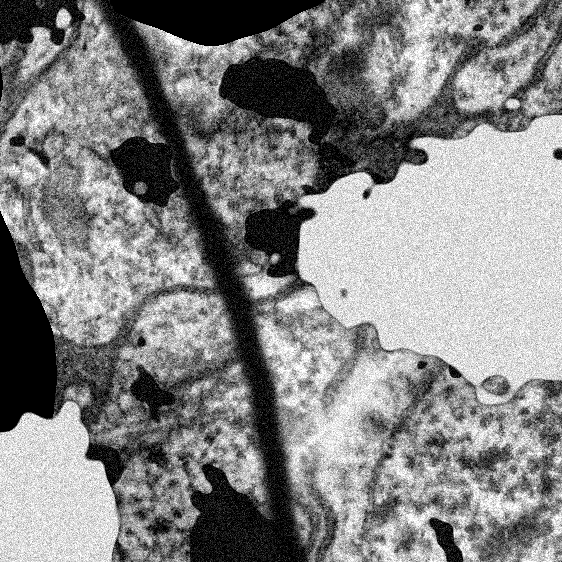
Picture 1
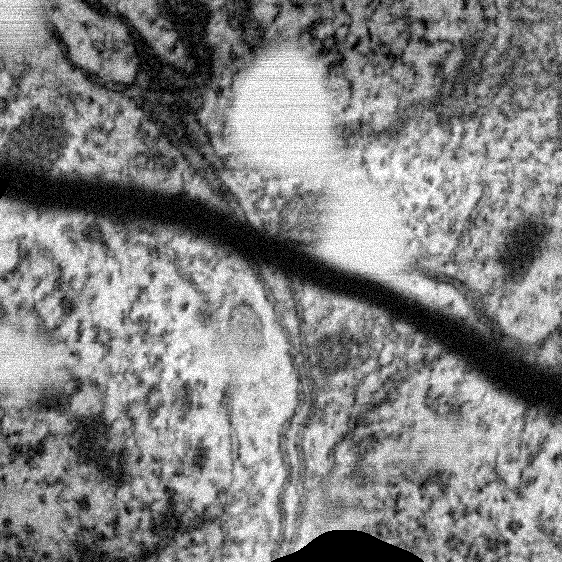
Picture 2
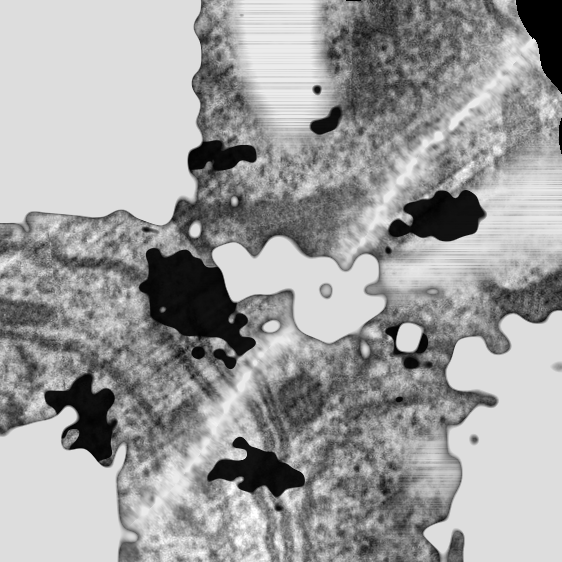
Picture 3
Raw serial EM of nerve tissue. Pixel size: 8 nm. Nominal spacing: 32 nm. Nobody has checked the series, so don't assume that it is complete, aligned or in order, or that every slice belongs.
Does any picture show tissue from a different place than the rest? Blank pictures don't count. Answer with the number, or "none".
none

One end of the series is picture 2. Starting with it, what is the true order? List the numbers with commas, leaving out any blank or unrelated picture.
2, 3, 1

